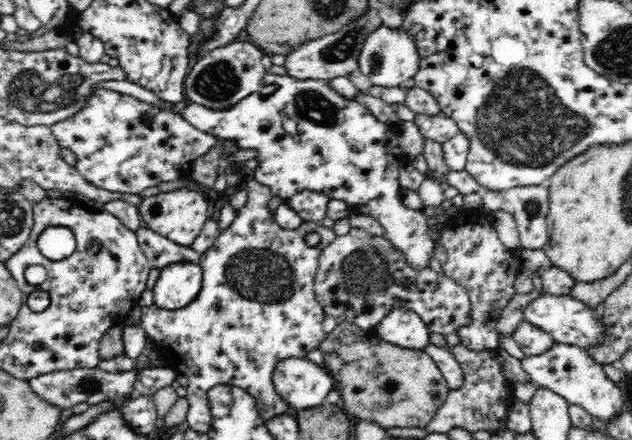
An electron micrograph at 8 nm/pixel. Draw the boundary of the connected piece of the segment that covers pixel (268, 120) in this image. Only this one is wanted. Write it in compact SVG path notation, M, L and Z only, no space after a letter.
M268 71L262 79L262 89L242 97L238 104L228 110L209 110L202 104L181 105L181 116L192 126L206 133L213 134L218 141L233 140L240 149L256 150L259 161L254 169L256 181L270 187L270 191L281 199L286 199L301 190L321 192L328 197L344 201L355 212L376 219L391 244L406 256L412 268L428 267L434 255L435 243L428 235L428 224L424 209L414 211L408 208L400 197L400 168L408 164L404 149L400 148L399 130L396 125L389 125L373 116L366 107L355 100L346 99L332 89L328 81L298 80L290 75L276 75Z

